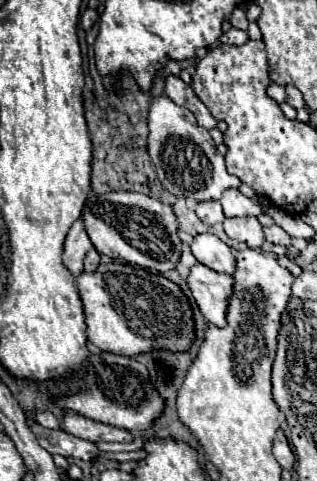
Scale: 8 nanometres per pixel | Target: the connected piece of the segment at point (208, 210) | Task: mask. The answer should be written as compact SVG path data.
M201 201L201 203L197 203L197 207L195 207L195 213L197 213L197 217L203 221L203 223L207 223L207 225L219 225L223 219L225 219L225 215L223 215L223 209L221 209L221 203L219 201Z

